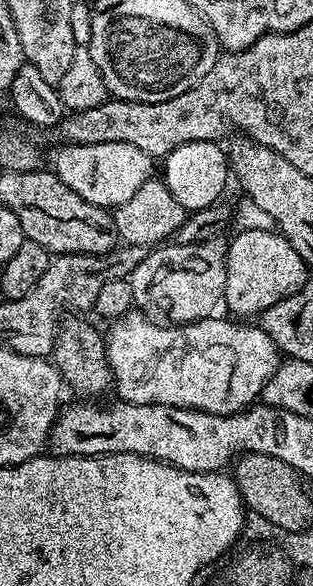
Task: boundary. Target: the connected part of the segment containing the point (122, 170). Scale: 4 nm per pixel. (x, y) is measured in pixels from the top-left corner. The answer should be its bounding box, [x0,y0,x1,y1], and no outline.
[50,142,154,208]

